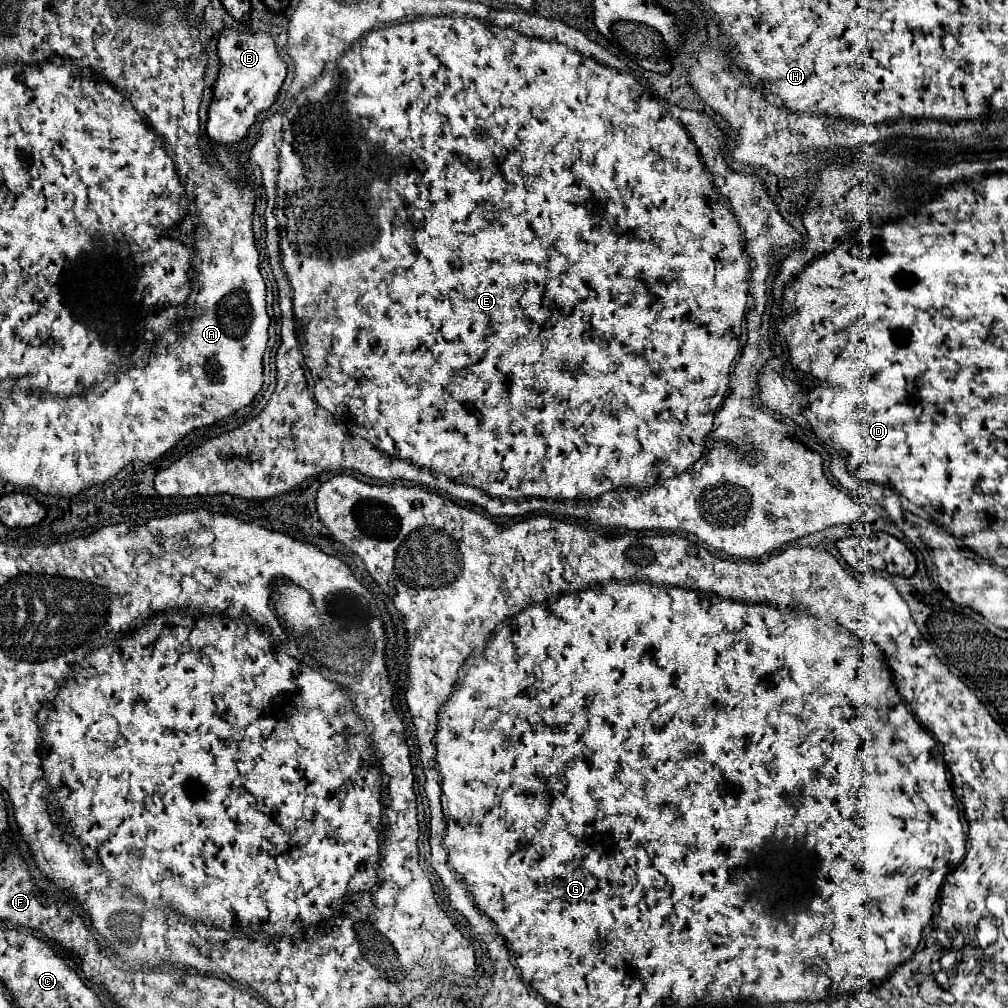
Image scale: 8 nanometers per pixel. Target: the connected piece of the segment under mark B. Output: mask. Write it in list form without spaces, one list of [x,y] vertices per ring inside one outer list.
[[[225,29],[219,37],[219,79],[213,89],[213,101],[209,105],[209,121],[207,121],[207,137],[209,143],[219,147],[235,145],[243,137],[249,135],[251,125],[255,125],[257,115],[269,109],[287,75],[287,63],[277,51],[277,45],[267,31],[235,31]]]

